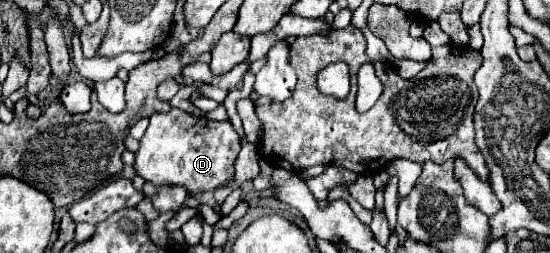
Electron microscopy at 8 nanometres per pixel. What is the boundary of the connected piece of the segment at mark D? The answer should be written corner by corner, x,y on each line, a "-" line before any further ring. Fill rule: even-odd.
172,107
168,113
154,113
136,151
136,173
154,185
182,185
190,193
210,191
234,177
234,161
240,153
240,137
230,121
210,121

